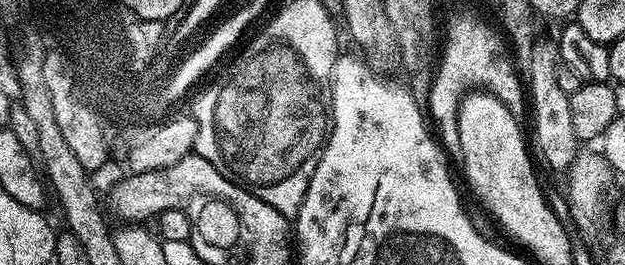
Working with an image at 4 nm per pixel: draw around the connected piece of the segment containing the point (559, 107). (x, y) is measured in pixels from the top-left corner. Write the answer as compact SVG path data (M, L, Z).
M539 40L537 44L535 44L534 50L531 53L531 59L528 64L528 70L530 70L530 81L528 77L528 105L532 110L532 117L534 113L534 141L538 144L538 149L542 152L542 157L547 161L548 164L551 165L554 169L564 169L564 171L569 170L571 166L574 164L574 161L580 156L580 142L578 140L578 136L576 135L576 127L572 127L572 107L570 106L570 94L565 93L564 91L560 91L560 83L558 82L558 71L560 68L560 58L558 56L558 47L557 44L553 40L550 41L542 41Z

